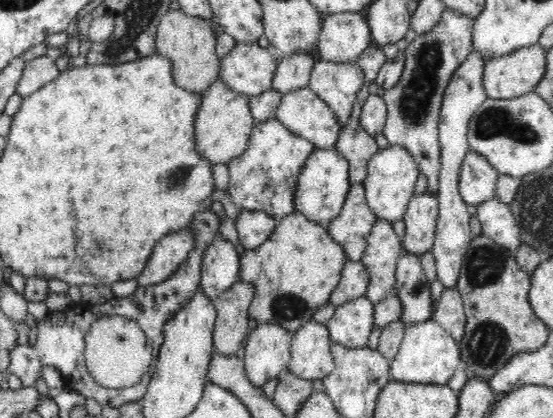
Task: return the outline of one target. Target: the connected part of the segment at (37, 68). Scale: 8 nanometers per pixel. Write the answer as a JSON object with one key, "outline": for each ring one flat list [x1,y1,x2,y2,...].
{"outline":[[40,56,25,61,26,66,17,84,17,93,26,98,29,94,41,89,47,82,56,80,61,74,54,60,48,56]]}

